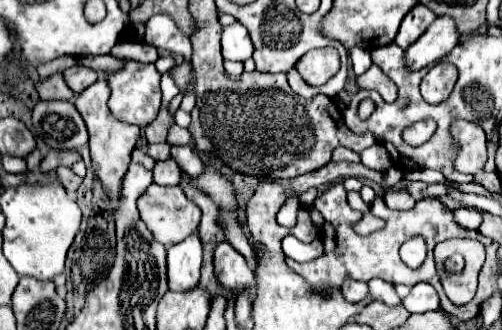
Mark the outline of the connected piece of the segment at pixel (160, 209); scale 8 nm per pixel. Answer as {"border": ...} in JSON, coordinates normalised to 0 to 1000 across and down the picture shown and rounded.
{"border":[[[299,558],[295,576],[275,600],[275,636],[279,636],[279,667],[295,685],[307,727],[327,739],[331,752],[371,727],[378,709],[394,697],[398,679],[398,630],[367,588],[359,564]]]}

